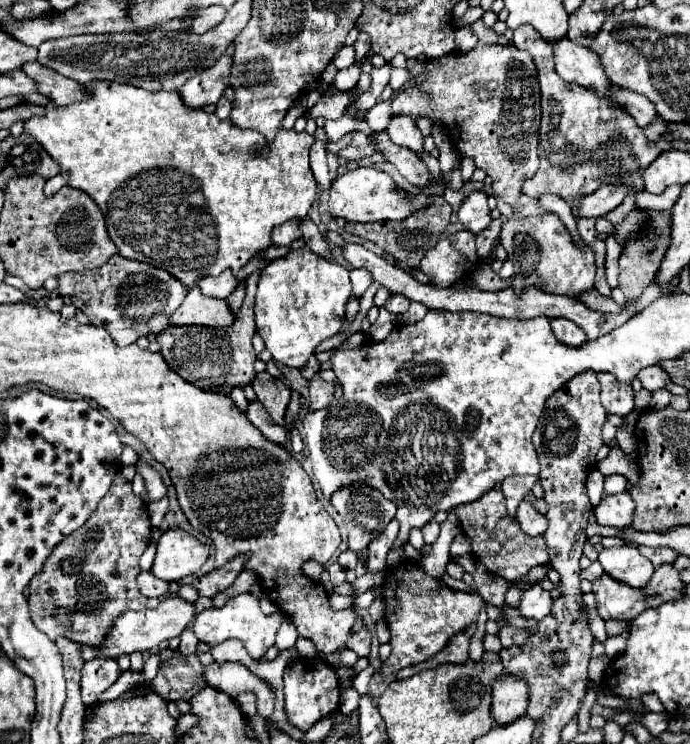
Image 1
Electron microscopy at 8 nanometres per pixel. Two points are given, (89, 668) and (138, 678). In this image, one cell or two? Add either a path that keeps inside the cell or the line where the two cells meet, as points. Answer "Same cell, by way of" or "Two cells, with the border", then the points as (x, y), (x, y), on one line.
Two cells, with the border (97, 703), (98, 697), (101, 696), (101, 694), (104, 693), (106, 689), (109, 689), (120, 678), (120, 675), (123, 672)

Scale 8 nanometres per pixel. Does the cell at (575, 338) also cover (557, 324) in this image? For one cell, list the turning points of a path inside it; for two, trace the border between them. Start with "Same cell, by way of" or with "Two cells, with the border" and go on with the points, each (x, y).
Same cell, by way of (562, 338)

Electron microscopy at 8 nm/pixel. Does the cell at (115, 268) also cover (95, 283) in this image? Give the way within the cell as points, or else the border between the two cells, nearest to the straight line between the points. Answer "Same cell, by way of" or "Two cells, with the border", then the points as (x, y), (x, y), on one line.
Same cell, by way of (106, 273), (102, 283)

